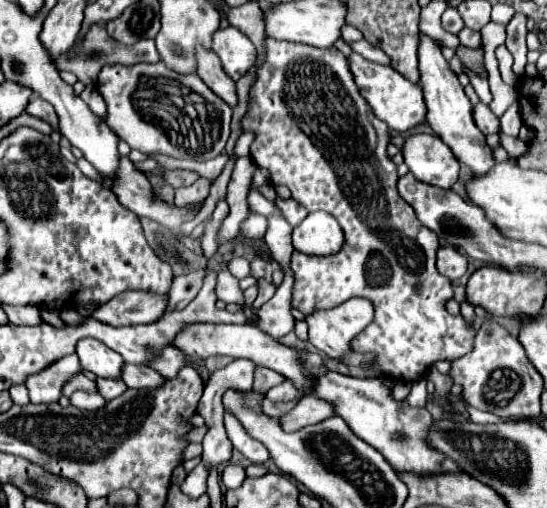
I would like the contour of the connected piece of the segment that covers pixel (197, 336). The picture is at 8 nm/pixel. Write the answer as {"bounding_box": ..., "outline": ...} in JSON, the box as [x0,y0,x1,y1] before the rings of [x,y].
{"bounding_box":[174,323,314,391],"outline":[[[196,323],[192,327],[186,327],[174,341],[176,347],[180,347],[182,351],[190,353],[190,355],[198,355],[202,359],[208,357],[218,357],[218,355],[230,355],[234,359],[252,359],[256,365],[268,367],[278,371],[280,375],[284,375],[290,383],[294,383],[298,387],[298,391],[304,389],[312,389],[314,385],[314,373],[310,373],[298,359],[296,353],[292,349],[288,349],[286,345],[274,341],[270,335],[262,335],[262,331],[258,331],[252,323],[246,325],[212,325],[212,323]]]}

